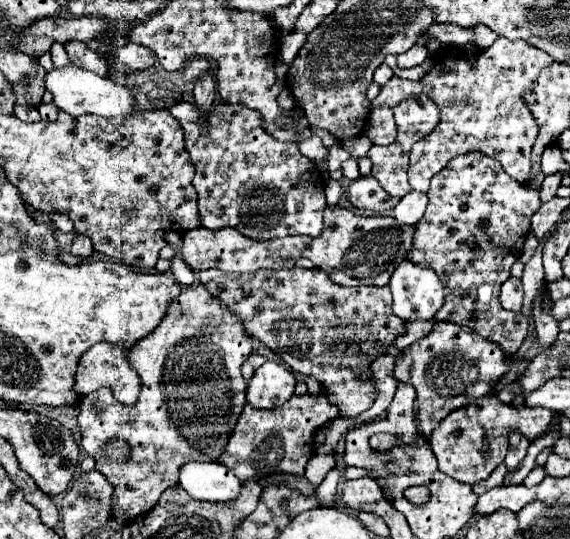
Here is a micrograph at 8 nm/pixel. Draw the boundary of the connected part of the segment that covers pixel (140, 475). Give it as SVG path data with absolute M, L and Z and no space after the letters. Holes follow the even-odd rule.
M203 284L183 288L181 296L169 306L167 318L151 332L137 348L129 350L129 364L139 374L141 392L133 406L125 406L115 398L103 398L103 390L85 396L79 404L79 426L83 436L83 448L89 456L97 460L97 470L107 476L115 488L115 504L121 514L139 514L149 512L159 496L171 486L177 470L191 460L215 462L229 440L229 432L237 424L245 400L245 380L241 376L243 362L253 354L253 340L245 332L243 322L215 298ZM109 440L123 440L129 444L131 452L127 460L113 462L103 452L103 446Z

